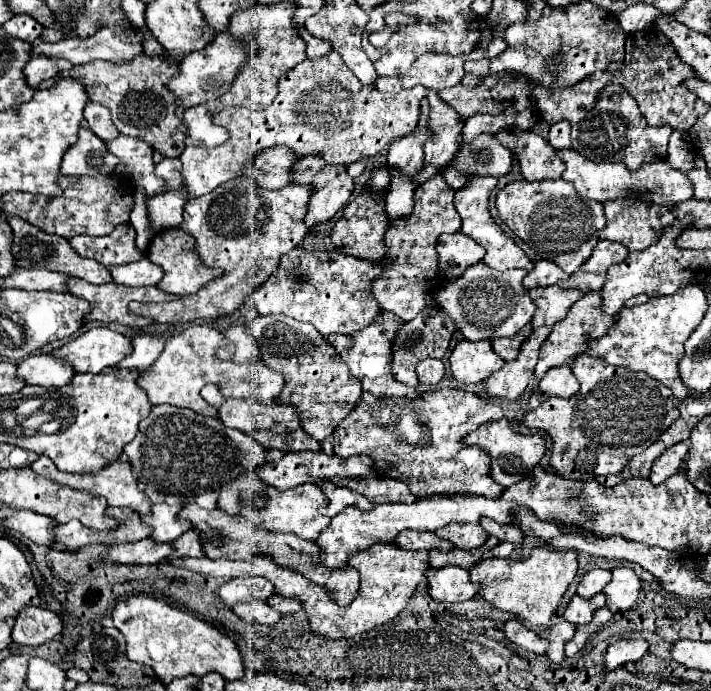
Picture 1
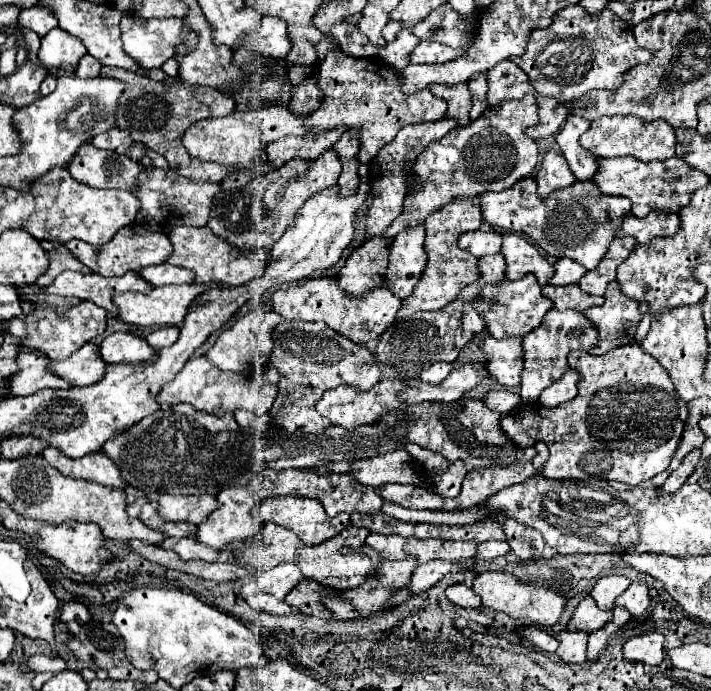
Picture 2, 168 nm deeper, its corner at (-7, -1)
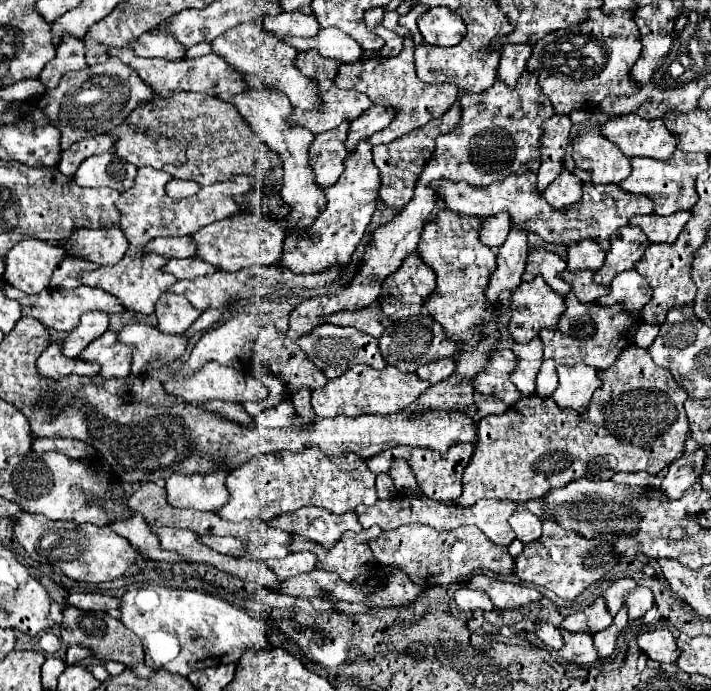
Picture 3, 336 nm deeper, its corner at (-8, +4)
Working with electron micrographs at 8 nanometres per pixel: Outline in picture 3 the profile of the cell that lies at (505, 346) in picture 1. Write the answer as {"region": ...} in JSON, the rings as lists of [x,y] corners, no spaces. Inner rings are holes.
{"region":[[[574,293],[566,295],[566,311],[560,317],[560,327],[556,331],[542,331],[540,339],[544,343],[544,359],[556,359],[558,363],[586,363],[598,371],[606,371],[614,365],[618,355],[634,343],[634,335],[640,327],[640,315],[628,313],[622,305],[602,307],[596,303],[580,303]]]}

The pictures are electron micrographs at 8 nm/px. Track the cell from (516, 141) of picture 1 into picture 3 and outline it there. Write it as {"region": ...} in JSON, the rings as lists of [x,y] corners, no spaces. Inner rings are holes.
{"region":[[[564,169],[560,173],[560,177],[552,183],[552,187],[548,187],[548,191],[544,191],[542,197],[554,209],[568,209],[568,207],[572,207],[572,205],[576,205],[580,201],[582,183],[580,183],[580,179],[574,177],[574,173]]]}

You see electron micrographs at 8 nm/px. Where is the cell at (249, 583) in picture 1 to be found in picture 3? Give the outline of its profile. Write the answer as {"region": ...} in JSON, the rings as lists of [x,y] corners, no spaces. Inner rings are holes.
{"region":[[[308,551],[292,553],[284,559],[272,559],[272,561],[268,561],[268,565],[278,575],[278,579],[286,579],[286,577],[310,573],[312,569],[316,569],[316,555],[312,555]]]}

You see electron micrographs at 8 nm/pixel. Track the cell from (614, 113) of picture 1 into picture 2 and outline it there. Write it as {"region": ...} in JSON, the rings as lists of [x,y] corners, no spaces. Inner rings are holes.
{"region":[[[603,116],[591,122],[591,128],[581,136],[581,146],[589,150],[595,158],[611,158],[611,156],[633,156],[643,162],[651,160],[667,160],[675,156],[675,128],[665,120],[647,122],[637,116]]]}

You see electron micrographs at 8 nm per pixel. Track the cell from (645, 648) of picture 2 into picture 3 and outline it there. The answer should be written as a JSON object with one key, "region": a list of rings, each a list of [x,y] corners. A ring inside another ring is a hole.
{"region":[[[658,629],[652,633],[644,633],[638,637],[638,647],[658,663],[674,663],[680,657],[680,649],[676,647],[676,637],[668,629]]]}

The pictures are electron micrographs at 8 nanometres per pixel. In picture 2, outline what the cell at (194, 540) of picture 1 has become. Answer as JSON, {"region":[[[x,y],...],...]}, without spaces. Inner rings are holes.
{"region":[[[297,468],[263,470],[249,484],[239,486],[239,488],[227,488],[217,496],[221,508],[217,508],[203,524],[199,524],[197,542],[221,552],[227,544],[231,544],[235,540],[245,540],[245,538],[255,536],[255,532],[259,530],[261,522],[251,516],[251,508],[257,502],[261,502],[261,500],[265,500],[269,496],[279,496],[279,494],[295,494],[295,496],[319,498],[323,502],[323,508],[325,508],[329,518],[333,518],[339,512],[375,514],[375,512],[381,512],[381,506],[383,506],[383,500],[379,498],[379,494],[373,488],[367,488],[363,484],[355,484],[355,480],[351,480],[351,476],[347,476],[347,474],[331,472],[331,474],[317,476],[311,470],[297,470]]]}

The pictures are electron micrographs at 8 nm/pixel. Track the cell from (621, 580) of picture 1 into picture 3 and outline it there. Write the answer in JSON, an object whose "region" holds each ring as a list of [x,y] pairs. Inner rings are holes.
{"region":[[[636,587],[634,591],[630,591],[626,595],[626,607],[628,607],[628,619],[640,619],[644,617],[644,613],[654,605],[654,597],[652,591],[646,587]]]}

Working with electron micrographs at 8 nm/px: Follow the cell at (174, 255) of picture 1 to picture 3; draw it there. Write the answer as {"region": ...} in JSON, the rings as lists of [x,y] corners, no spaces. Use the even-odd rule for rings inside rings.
{"region":[[[240,213],[224,221],[216,221],[192,235],[196,241],[196,257],[212,263],[222,271],[240,271],[252,265],[276,265],[282,257],[282,245],[286,239],[286,229],[280,221],[260,213]]]}

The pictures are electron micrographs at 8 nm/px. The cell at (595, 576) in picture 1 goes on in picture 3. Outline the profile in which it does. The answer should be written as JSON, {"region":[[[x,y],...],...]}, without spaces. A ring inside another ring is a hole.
{"region":[[[618,579],[610,585],[610,589],[604,593],[604,599],[608,603],[608,611],[612,615],[616,615],[620,611],[620,607],[624,605],[624,595],[628,591],[636,589],[636,581],[634,579]]]}

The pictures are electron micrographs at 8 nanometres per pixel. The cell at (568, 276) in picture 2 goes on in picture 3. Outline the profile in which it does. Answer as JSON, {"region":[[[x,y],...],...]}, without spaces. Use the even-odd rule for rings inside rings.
{"region":[[[584,239],[568,247],[568,269],[592,267],[594,271],[598,271],[604,265],[604,257],[606,253],[596,239]]]}

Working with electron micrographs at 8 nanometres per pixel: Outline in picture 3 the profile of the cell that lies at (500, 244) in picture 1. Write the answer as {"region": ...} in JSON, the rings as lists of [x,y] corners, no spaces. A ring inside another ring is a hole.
{"region":[[[546,249],[532,251],[528,255],[528,265],[522,275],[522,281],[532,281],[536,275],[542,275],[546,283],[563,298],[571,291],[571,286],[560,279],[560,273],[566,269],[566,261]]]}

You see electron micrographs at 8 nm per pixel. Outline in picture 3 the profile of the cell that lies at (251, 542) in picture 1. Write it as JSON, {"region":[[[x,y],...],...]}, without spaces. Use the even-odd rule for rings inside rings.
{"region":[[[370,527],[362,533],[344,533],[334,547],[320,547],[308,539],[292,537],[292,551],[310,551],[318,557],[318,569],[338,573],[344,581],[356,579],[364,571],[376,571],[376,559],[368,547],[382,533],[380,527]]]}

